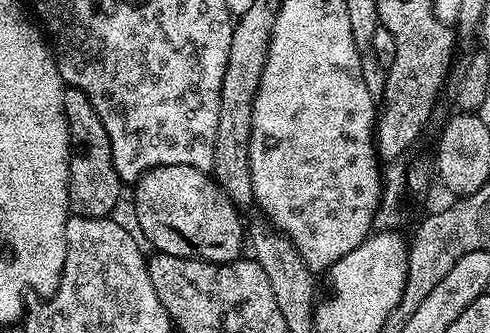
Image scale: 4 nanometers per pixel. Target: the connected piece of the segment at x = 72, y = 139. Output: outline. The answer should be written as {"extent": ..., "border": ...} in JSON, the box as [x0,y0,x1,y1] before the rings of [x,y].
{"extent":[63,86,123,219],"border":[[[66,86],[63,97],[65,116],[69,126],[69,209],[73,215],[92,219],[112,216],[115,205],[123,198],[123,184],[119,173],[115,173],[111,141],[103,121],[95,113],[91,101],[77,88]]]}

